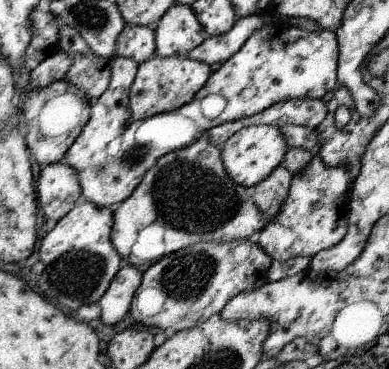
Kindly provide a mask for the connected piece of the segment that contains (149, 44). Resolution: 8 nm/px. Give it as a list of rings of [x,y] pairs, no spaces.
[[[126,25],[116,42],[115,57],[134,59],[136,63],[147,62],[156,52],[154,27]]]

